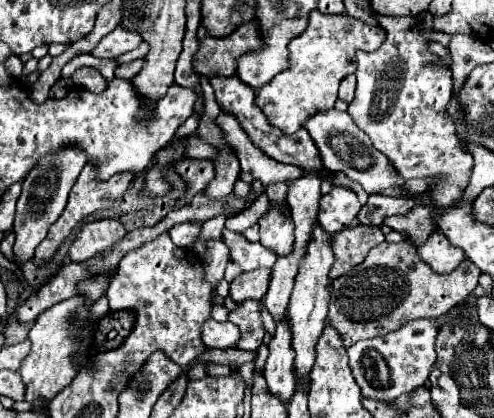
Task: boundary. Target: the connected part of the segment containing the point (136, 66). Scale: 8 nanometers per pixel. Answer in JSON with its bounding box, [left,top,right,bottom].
[115,59,143,79]

